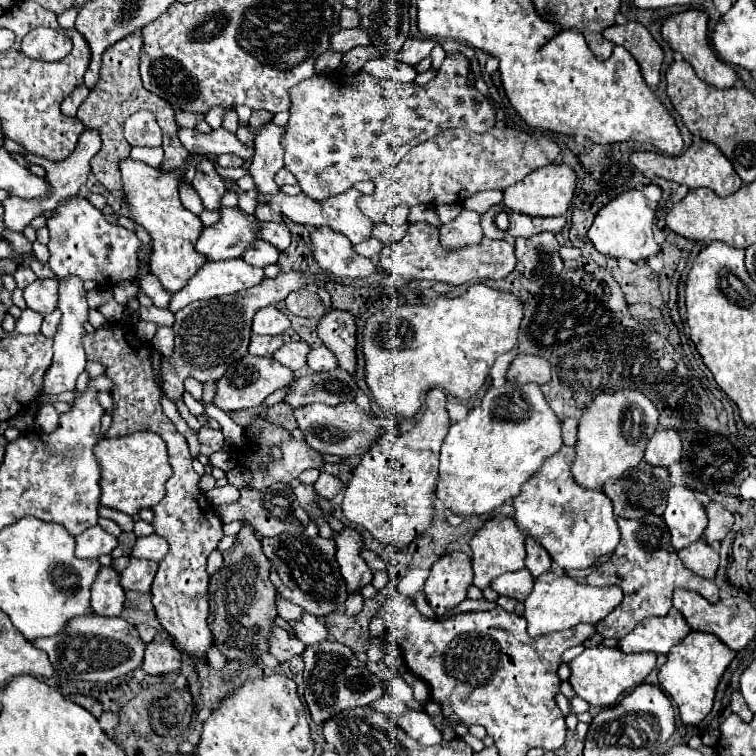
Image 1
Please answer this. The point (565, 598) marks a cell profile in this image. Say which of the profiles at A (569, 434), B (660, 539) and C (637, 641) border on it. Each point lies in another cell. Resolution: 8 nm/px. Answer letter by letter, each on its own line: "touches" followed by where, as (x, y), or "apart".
A: apart
B: touches (607, 585)
C: apart

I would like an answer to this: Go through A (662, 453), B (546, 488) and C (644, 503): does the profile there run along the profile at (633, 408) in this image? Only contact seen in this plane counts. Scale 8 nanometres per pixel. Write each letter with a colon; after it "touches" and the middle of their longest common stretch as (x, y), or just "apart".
A: touches (646, 442)
B: touches (572, 476)
C: touches (621, 475)

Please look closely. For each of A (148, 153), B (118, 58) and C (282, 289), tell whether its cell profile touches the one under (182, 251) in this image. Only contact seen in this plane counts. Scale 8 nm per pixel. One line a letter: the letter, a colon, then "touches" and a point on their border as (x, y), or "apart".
A: touches (144, 161)
B: touches (120, 174)
C: apart

